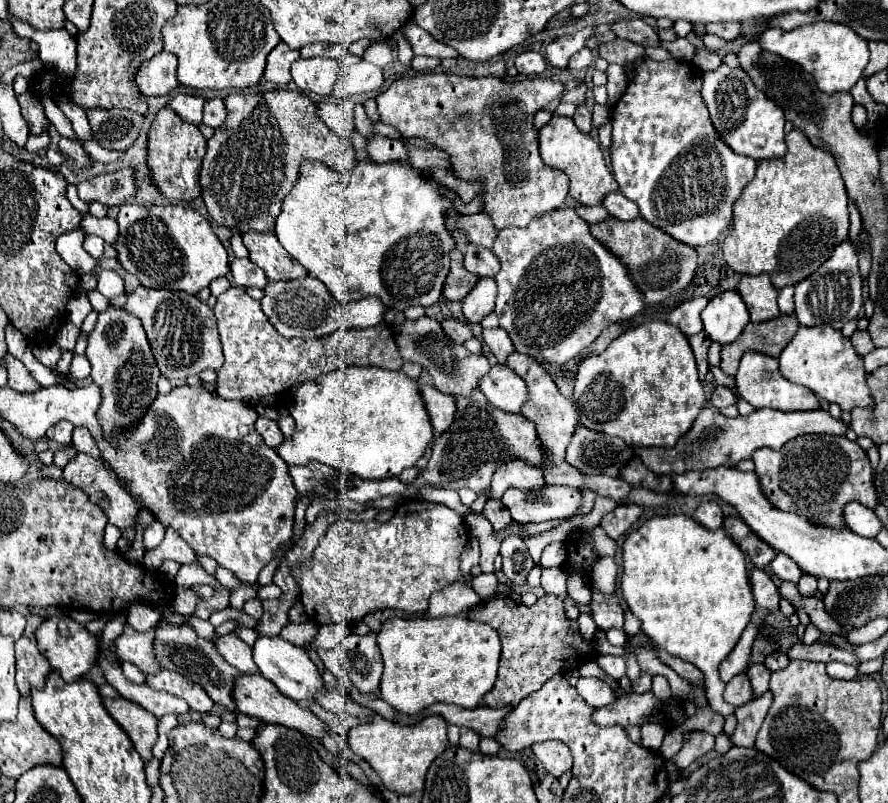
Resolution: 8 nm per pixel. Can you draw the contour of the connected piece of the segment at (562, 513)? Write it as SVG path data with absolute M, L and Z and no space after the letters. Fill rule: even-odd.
M545 486L539 492L525 492L519 488L507 488L501 502L505 504L505 508L511 512L511 518L525 524L525 522L545 522L545 520L565 520L575 516L577 508L581 506L581 492L575 488L567 488L567 486Z

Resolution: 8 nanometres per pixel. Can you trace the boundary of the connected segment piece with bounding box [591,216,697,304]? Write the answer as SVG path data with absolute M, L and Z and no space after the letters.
M609 216L607 220L591 226L591 234L627 266L635 286L639 286L647 304L663 302L671 294L685 290L697 270L697 252L693 246L675 242L675 238L663 234L663 230L651 226L641 216L629 222Z

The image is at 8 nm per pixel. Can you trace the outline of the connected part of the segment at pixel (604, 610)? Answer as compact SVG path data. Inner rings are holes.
M591 586L591 602L589 602L591 616L599 630L623 630L623 608L615 594L601 594Z

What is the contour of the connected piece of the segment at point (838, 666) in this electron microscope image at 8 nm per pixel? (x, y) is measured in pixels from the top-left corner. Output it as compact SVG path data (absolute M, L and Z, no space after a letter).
M829 662L827 674L829 674L829 678L835 678L835 680L853 680L857 676L857 668L847 666L843 662Z

